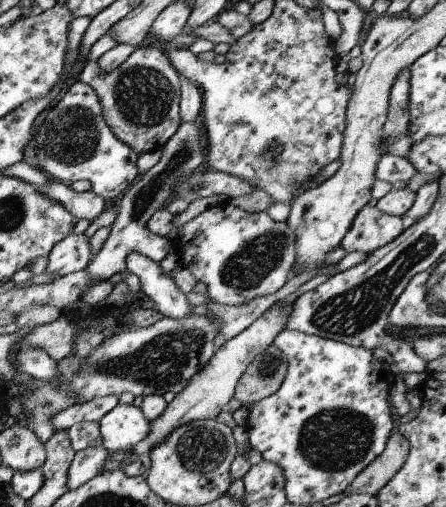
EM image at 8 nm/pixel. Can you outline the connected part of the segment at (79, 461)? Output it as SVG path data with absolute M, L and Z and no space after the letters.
M101 444L76 451L67 470L67 490L74 490L78 485L84 484L94 475L100 474L103 470L101 466L106 452L107 450Z

